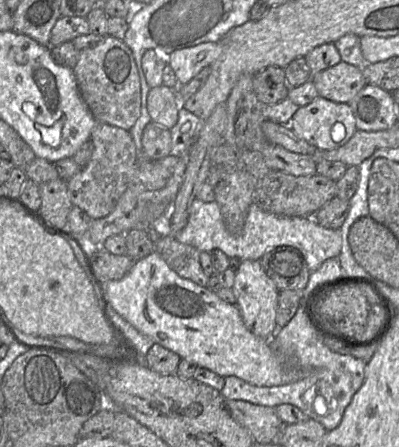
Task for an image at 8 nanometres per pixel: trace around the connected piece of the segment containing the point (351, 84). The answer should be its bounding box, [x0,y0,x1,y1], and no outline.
[311,61,367,103]

